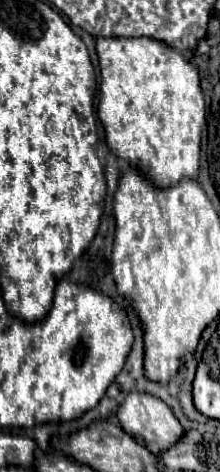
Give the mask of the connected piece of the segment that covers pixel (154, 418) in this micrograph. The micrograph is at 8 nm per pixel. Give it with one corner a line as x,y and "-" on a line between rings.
130,391
128,397
124,399
124,403
120,403
116,417
118,417
122,429
126,429
126,433
130,433
130,437
134,437
138,443
146,445
146,449
150,449
154,455
158,451
168,449
182,435
182,425
174,417
172,409
164,401
160,401
158,397
152,397
148,393

